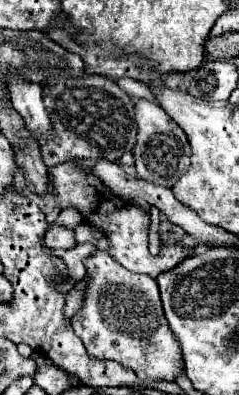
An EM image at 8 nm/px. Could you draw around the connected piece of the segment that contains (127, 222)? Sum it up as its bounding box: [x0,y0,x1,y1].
[48,161,196,277]

